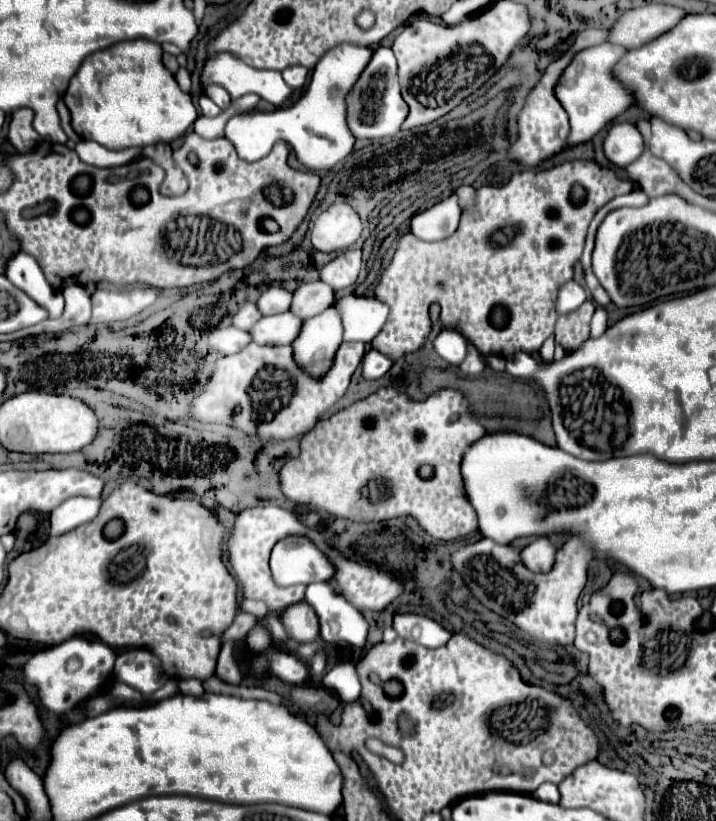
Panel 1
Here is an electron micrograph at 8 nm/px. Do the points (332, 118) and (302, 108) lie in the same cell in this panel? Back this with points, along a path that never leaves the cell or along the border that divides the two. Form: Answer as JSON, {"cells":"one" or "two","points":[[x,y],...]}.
{"cells":"one","points":[[317,117]]}

